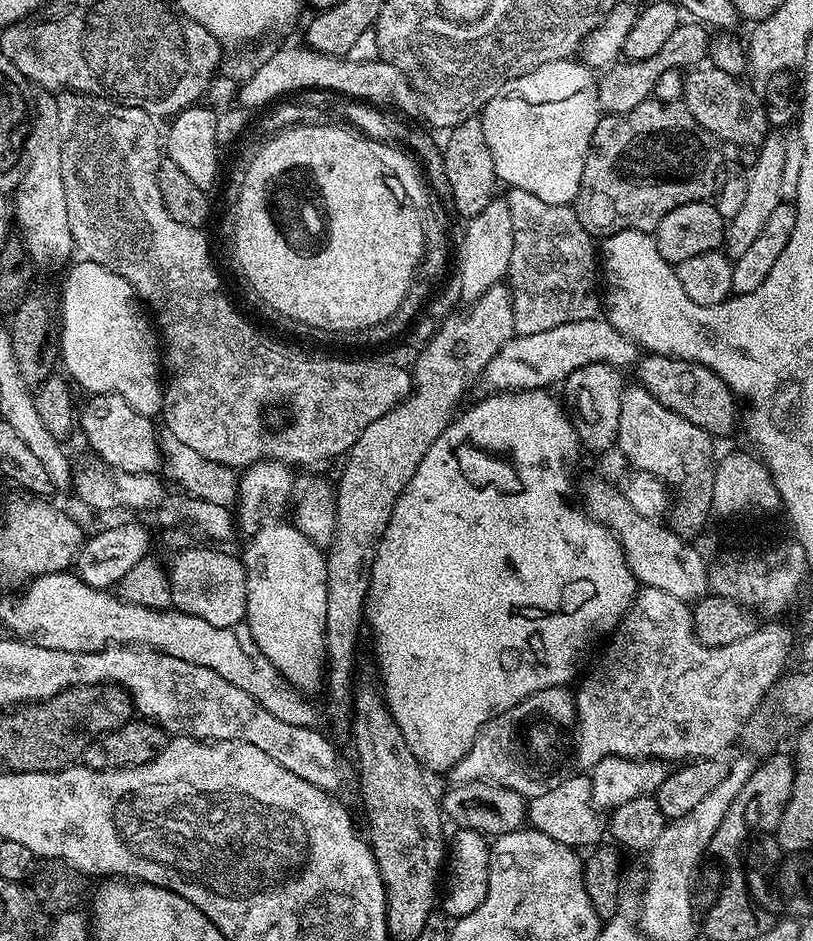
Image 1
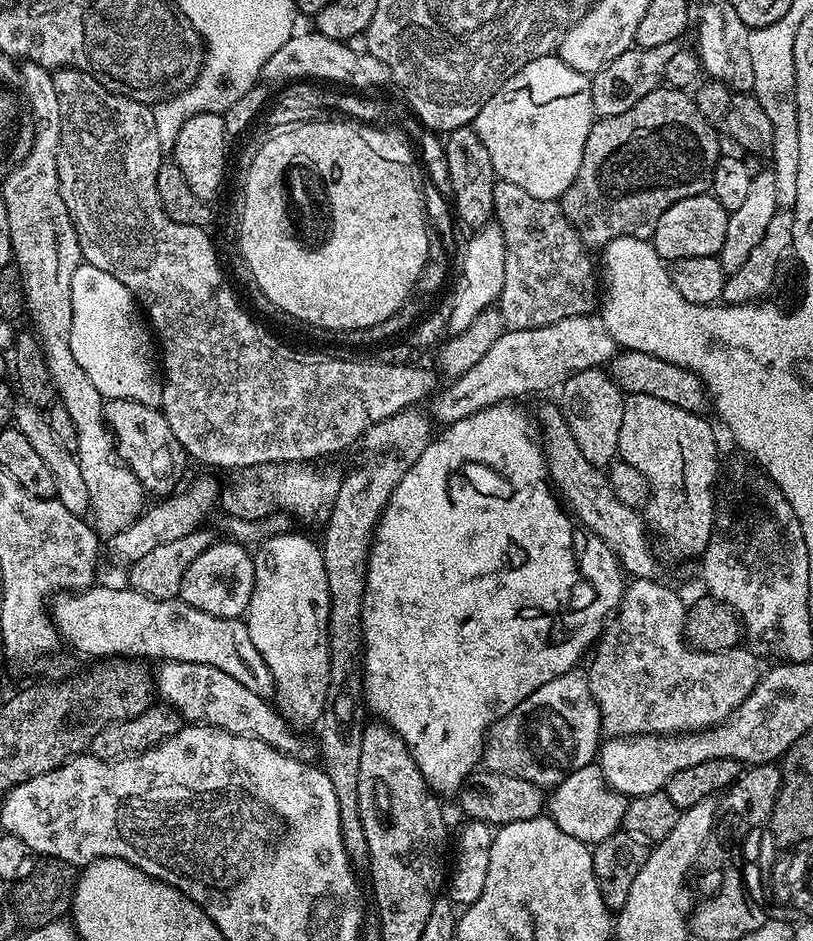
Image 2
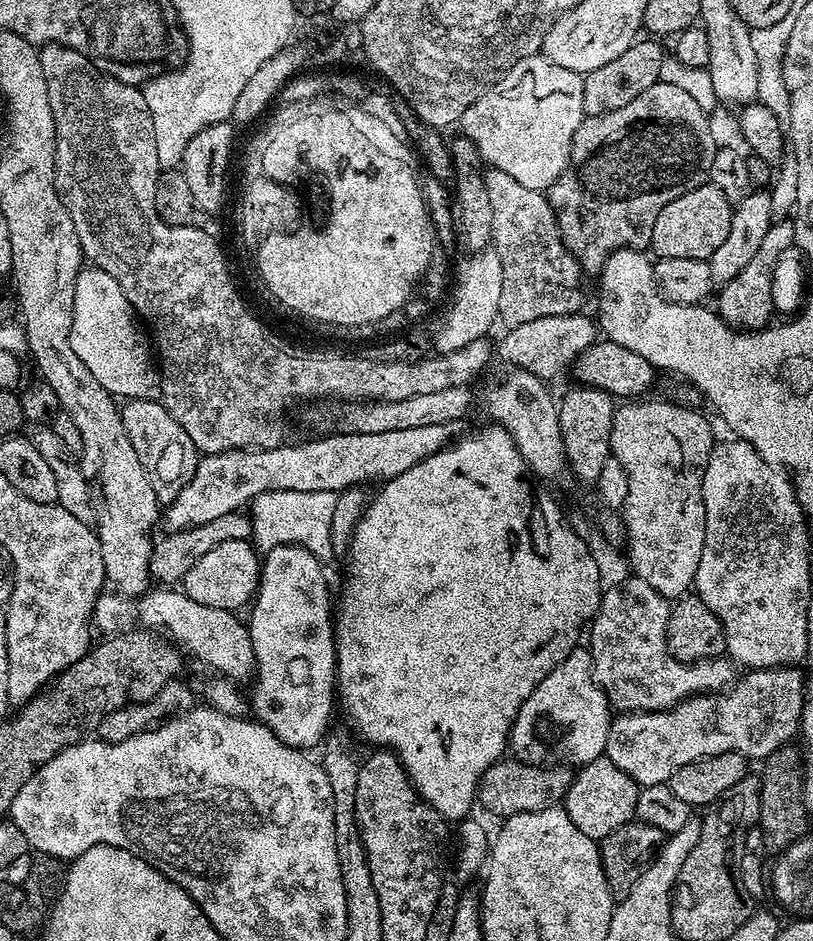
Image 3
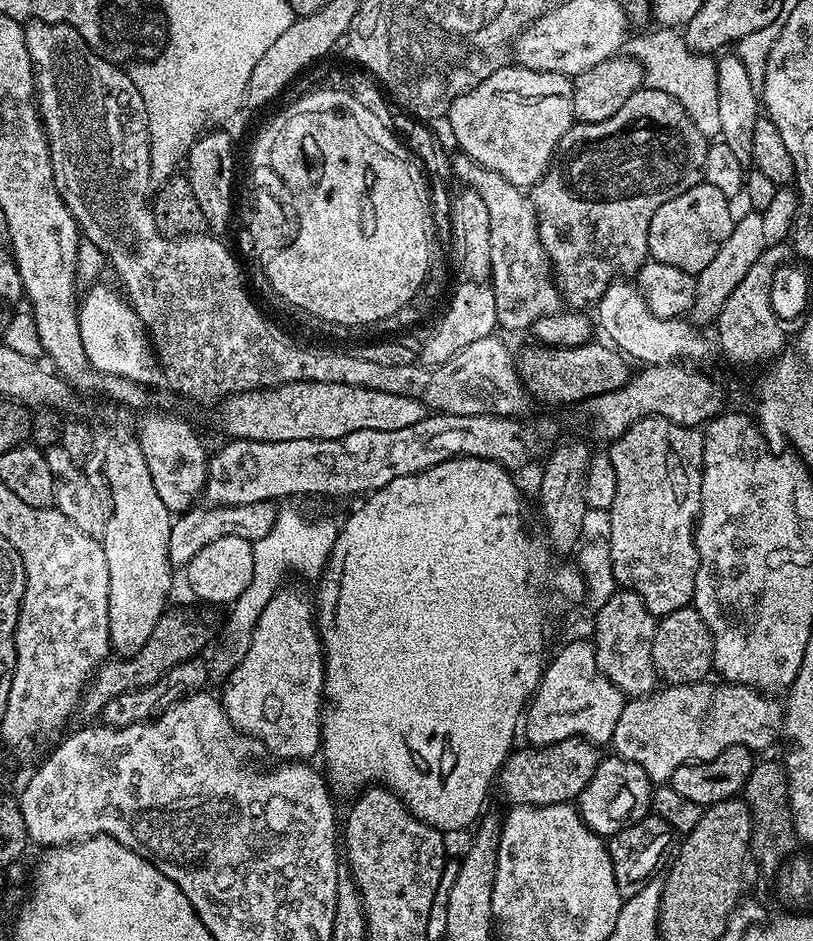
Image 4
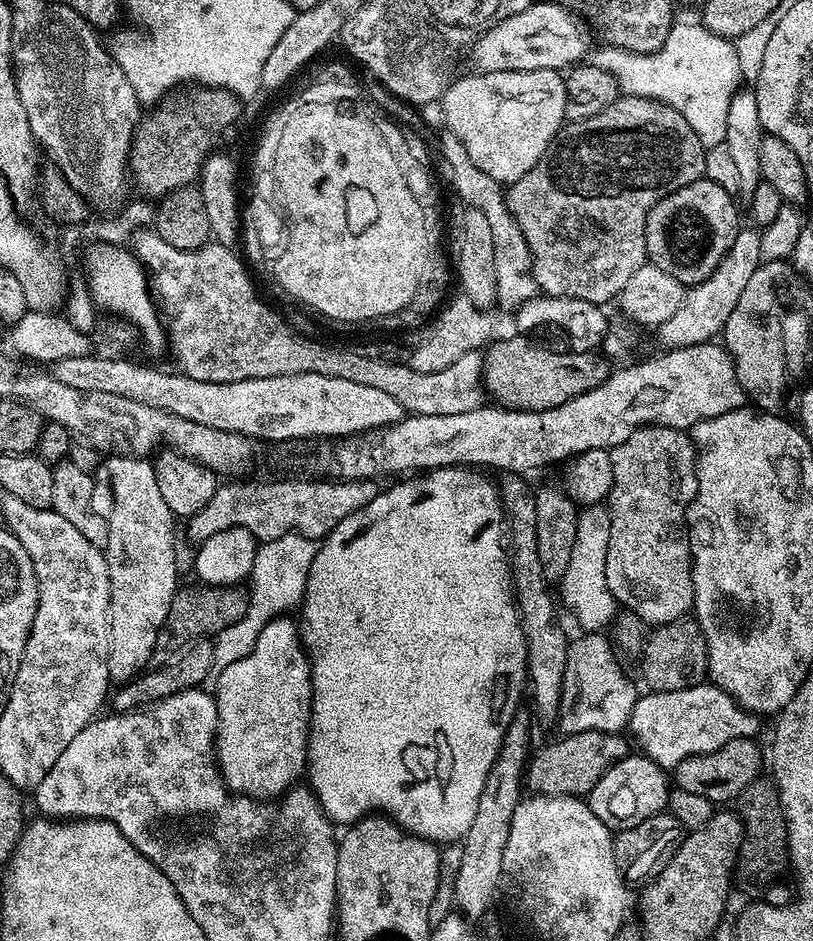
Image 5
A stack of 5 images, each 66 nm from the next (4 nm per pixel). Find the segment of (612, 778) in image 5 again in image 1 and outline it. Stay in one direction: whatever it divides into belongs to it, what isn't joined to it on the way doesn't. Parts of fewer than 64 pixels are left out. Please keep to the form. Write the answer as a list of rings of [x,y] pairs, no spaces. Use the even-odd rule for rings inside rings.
[[[587,775],[572,776],[569,780],[538,793],[526,804],[526,820],[531,827],[542,834],[548,834],[550,838],[554,838],[554,842],[562,842],[577,850],[601,843],[600,835],[605,835],[606,824],[602,816],[600,820],[600,816],[601,813],[592,804],[592,781]]]

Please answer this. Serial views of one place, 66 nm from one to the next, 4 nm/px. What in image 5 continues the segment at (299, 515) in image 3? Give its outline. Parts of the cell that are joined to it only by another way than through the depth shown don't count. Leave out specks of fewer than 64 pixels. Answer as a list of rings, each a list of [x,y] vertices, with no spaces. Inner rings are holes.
[[[294,531],[277,540],[265,540],[257,547],[250,577],[252,592],[250,588],[248,609],[246,614],[242,614],[242,618],[238,618],[238,622],[234,622],[234,626],[226,626],[226,630],[216,633],[214,669],[231,666],[232,663],[246,658],[246,654],[254,650],[258,634],[262,634],[266,625],[281,614],[291,613],[291,608],[295,609],[303,601],[317,547],[317,541],[311,540],[309,536],[299,536]]]

